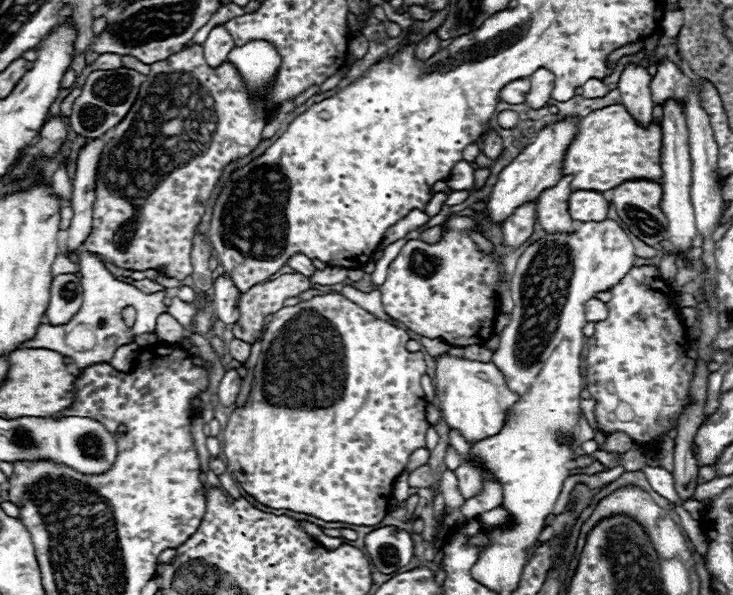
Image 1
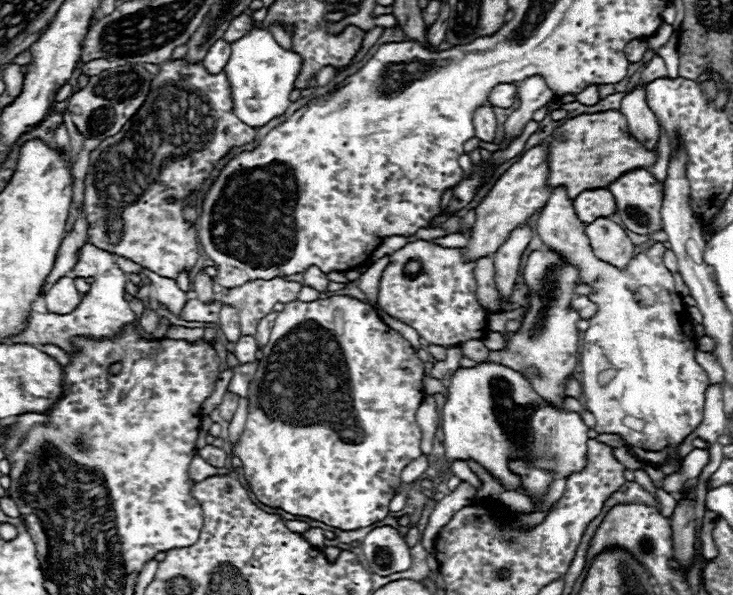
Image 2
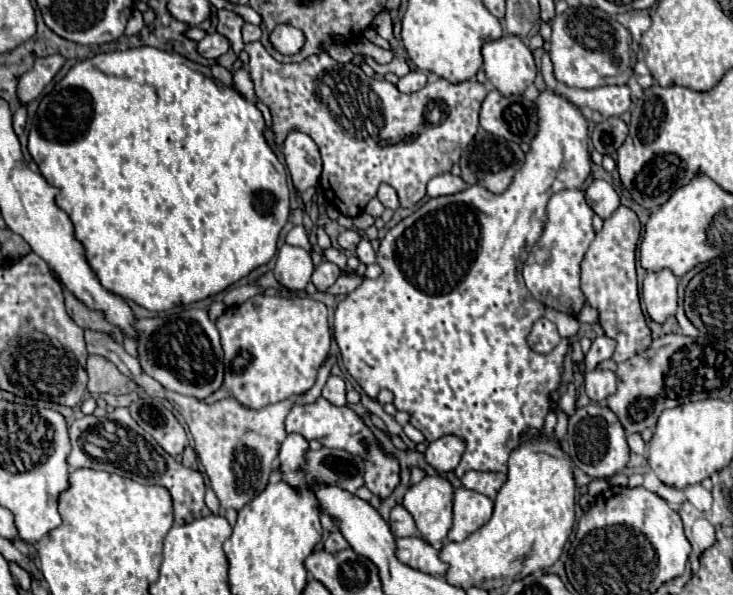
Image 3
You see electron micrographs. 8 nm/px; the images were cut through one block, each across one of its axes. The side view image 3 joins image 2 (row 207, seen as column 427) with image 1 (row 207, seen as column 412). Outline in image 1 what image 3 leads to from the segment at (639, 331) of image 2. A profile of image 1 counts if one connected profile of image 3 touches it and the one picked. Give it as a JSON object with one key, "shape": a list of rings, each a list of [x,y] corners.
{"shape":[[[572,176],[560,178],[560,182],[552,190],[544,190],[536,202],[536,218],[544,232],[558,234],[558,232],[574,232],[574,220],[568,212],[568,198]]]}

